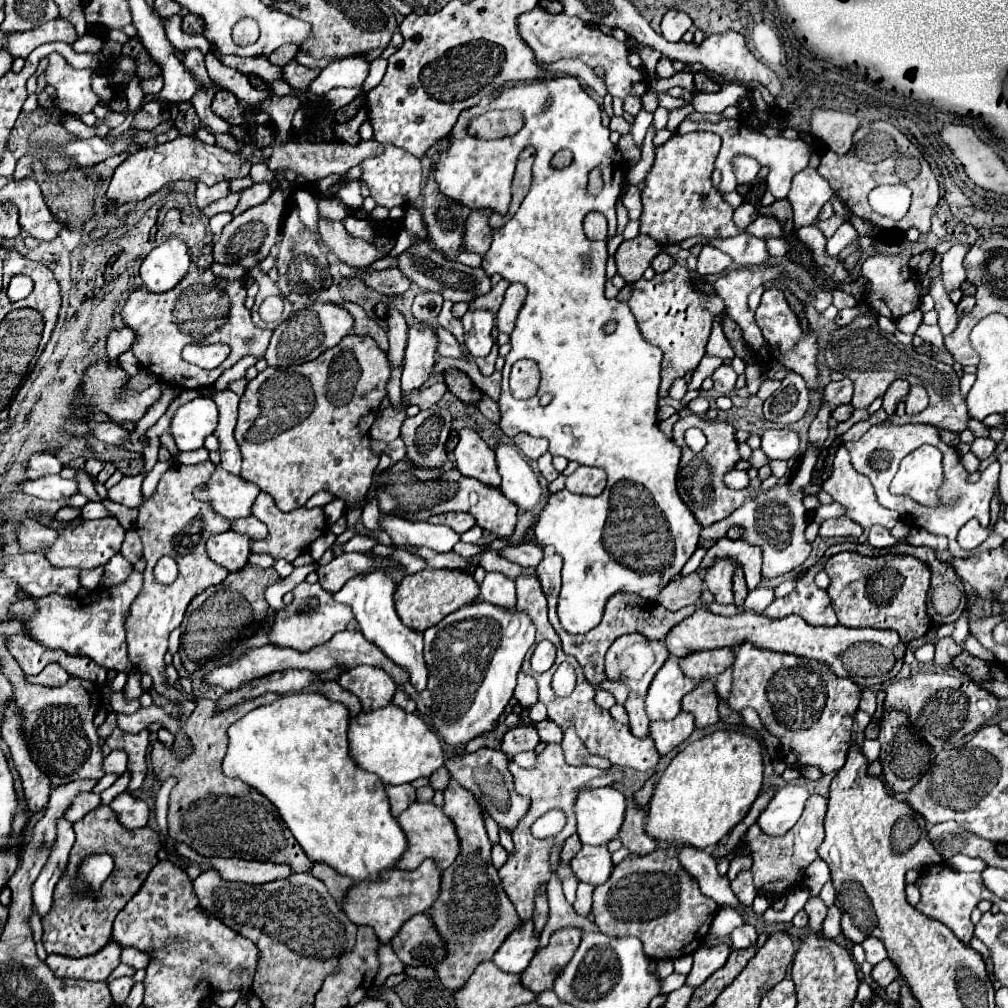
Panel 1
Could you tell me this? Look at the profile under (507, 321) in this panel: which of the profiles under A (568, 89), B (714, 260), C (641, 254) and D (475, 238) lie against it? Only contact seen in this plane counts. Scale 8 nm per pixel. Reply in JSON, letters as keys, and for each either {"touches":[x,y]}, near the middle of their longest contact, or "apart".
{"A":{"touches":[523,303]},"B":"apart","C":"apart","D":"apart"}

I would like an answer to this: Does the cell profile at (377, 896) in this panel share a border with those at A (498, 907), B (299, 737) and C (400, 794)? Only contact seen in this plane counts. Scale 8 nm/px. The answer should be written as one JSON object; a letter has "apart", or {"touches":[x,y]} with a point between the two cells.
{"A":{"touches":[439,891]},"B":{"touches":[375,880]},"C":"apart"}

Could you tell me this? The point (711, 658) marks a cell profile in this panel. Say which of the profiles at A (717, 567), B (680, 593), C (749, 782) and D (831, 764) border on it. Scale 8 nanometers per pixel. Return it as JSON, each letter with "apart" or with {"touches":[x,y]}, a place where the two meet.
{"A":"apart","B":"apart","C":"apart","D":{"touches":[734,660]}}

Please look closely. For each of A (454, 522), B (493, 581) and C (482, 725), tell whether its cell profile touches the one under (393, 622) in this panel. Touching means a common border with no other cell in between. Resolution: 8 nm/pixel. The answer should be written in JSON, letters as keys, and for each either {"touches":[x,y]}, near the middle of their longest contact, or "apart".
{"A":"apart","B":"apart","C":{"touches":[424,661]}}

